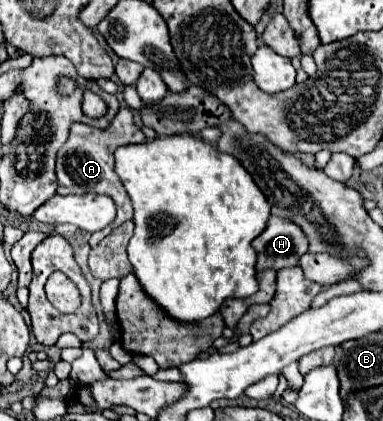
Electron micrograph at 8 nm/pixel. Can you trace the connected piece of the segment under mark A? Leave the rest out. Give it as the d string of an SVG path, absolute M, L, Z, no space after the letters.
M121 107L115 115L115 119L111 121L111 127L105 127L105 129L97 129L97 127L91 127L87 123L73 123L71 125L71 131L69 131L69 139L65 141L65 145L59 149L57 153L57 193L59 195L71 195L71 193L77 193L77 195L83 195L83 193L101 193L101 195L107 195L115 201L115 207L117 207L117 217L115 221L105 227L103 231L97 231L91 235L89 239L89 245L95 247L103 237L107 237L115 227L119 227L121 223L129 221L133 217L133 207L131 207L131 201L127 197L127 193L123 191L123 185L117 177L117 173L113 171L113 151L119 147L119 145L125 145L125 143L143 143L145 141L145 135L139 131L139 127L133 123L133 113L131 109L127 107Z

